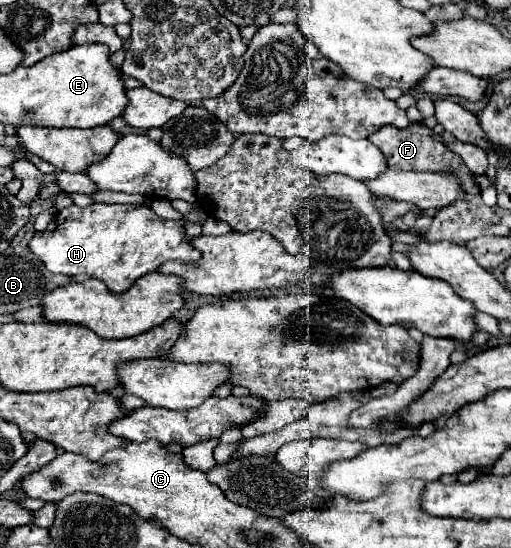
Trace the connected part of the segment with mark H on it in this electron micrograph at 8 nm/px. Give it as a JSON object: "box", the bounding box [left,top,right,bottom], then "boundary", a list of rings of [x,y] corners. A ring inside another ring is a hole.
{"box":[29,203,201,293],"boundary":[[[91,203],[87,207],[71,205],[61,209],[45,231],[37,231],[29,243],[29,249],[45,263],[51,273],[63,275],[89,275],[105,281],[105,285],[113,293],[127,291],[139,277],[157,271],[167,261],[183,261],[197,263],[201,253],[187,241],[185,223],[183,221],[167,221],[155,215],[147,205],[119,205],[119,203]]]}

